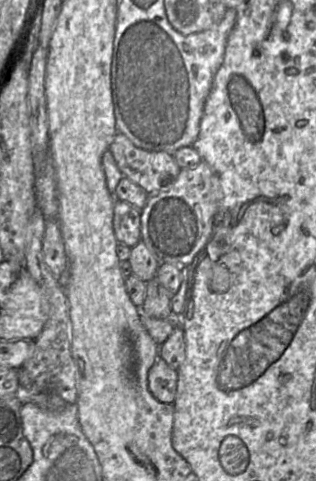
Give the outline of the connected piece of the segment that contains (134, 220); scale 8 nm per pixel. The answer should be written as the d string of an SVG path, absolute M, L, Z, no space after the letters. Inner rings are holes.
M116 199L113 211L113 230L117 241L133 247L141 239L141 209Z

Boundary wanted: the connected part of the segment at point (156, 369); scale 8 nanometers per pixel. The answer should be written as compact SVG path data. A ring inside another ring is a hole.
M157 358L149 369L148 389L155 399L163 403L175 400L178 374L162 358Z

